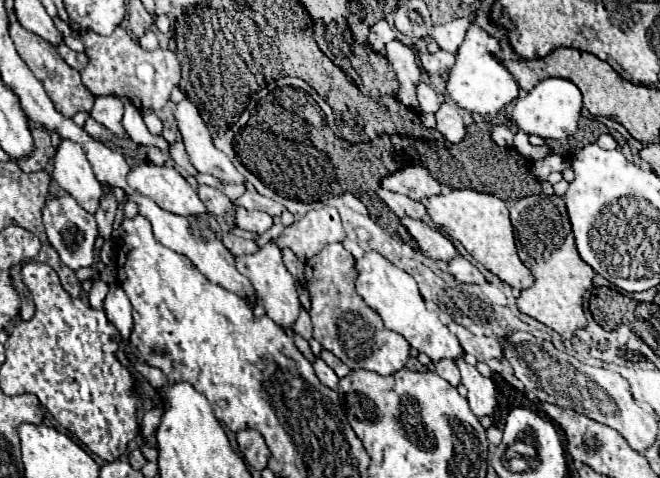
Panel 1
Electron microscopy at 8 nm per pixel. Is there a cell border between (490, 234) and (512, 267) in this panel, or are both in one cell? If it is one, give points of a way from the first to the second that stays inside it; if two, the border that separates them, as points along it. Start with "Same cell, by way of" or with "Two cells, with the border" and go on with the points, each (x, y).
Same cell, by way of (503, 251)

